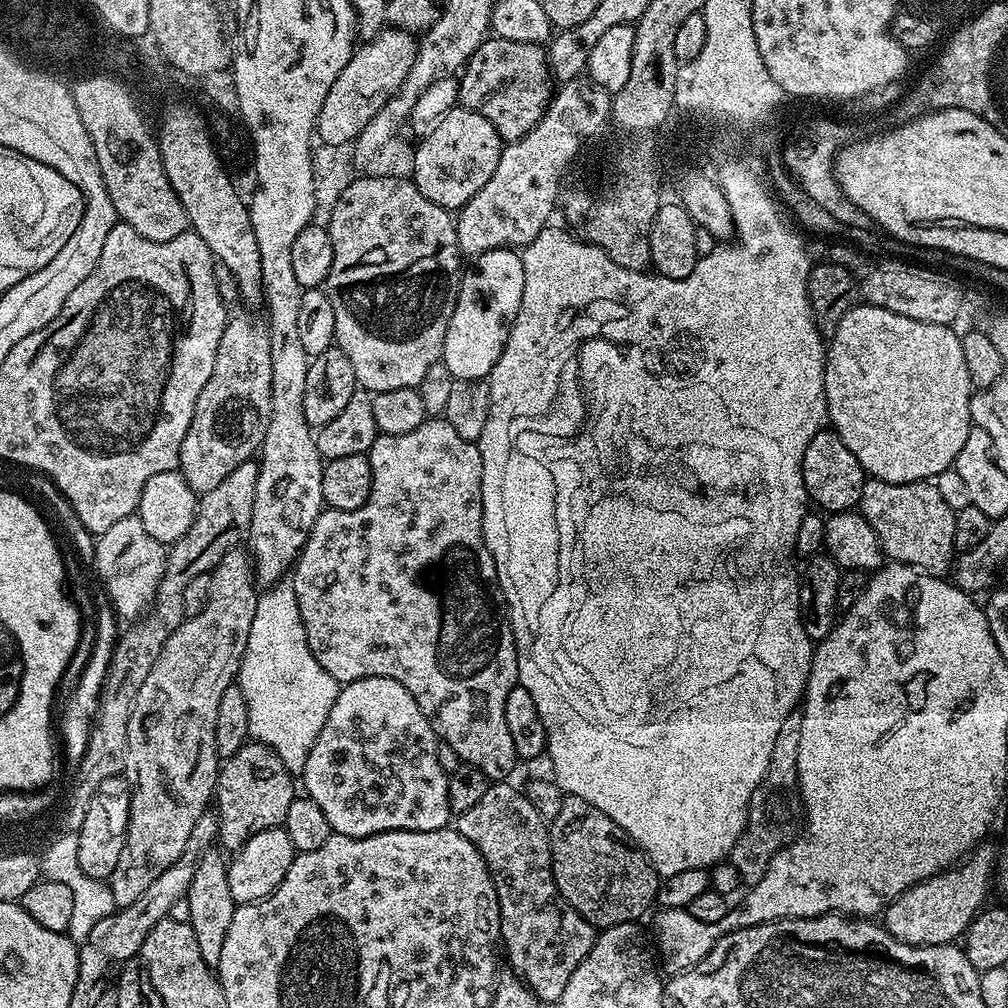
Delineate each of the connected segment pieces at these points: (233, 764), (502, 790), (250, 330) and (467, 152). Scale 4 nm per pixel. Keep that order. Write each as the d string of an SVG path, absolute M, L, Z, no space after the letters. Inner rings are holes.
M255 742L244 744L242 750L238 750L238 754L223 761L218 768L214 793L214 810L220 818L219 843L224 843L229 848L229 853L234 854L243 844L250 842L254 834L281 827L286 813L290 811L290 802L298 795L298 788L292 785L292 780L293 773L286 770L282 758L278 758L278 754L274 754L274 750L270 750L265 744Z
M512 782L489 783L486 794L471 810L459 813L455 817L454 827L482 854L488 867L490 878L494 882L494 890L498 894L500 907L500 934L502 952L508 955L511 971L520 983L536 997L537 1001L544 1000L549 1006L555 1005L562 997L562 992L569 982L571 974L578 969L578 964L586 958L595 944L597 929L586 918L574 910L562 898L552 873L552 838L549 825L540 817L538 810L530 806L527 796Z
M233 315L222 330L222 338L218 342L218 358L214 358L214 374L210 374L210 382L202 386L202 394L198 394L198 406L194 406L194 418L190 418L190 428L182 438L179 472L186 482L198 494L214 490L234 466L253 459L259 453L260 445L268 429L268 421L272 418L270 402L270 334L268 325L263 319L255 320L252 316Z
M463 106L452 108L442 118L442 123L429 136L419 141L416 153L410 156L410 176L418 186L418 190L430 202L449 210L459 210L486 182L490 182L490 174L494 174L494 166L498 166L498 158L502 151L502 141L498 130L482 114Z

